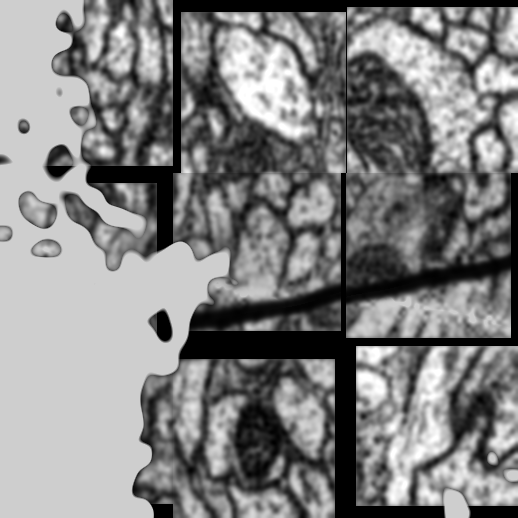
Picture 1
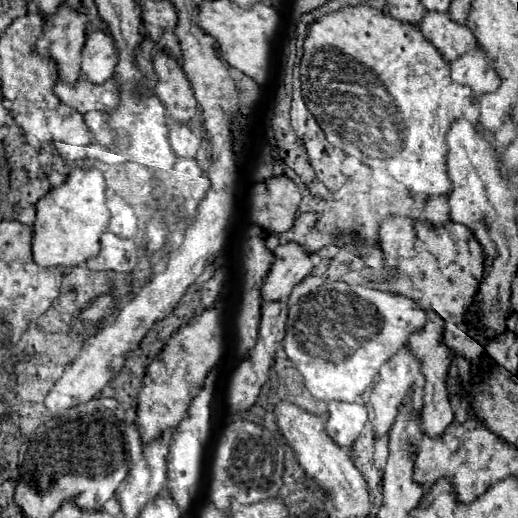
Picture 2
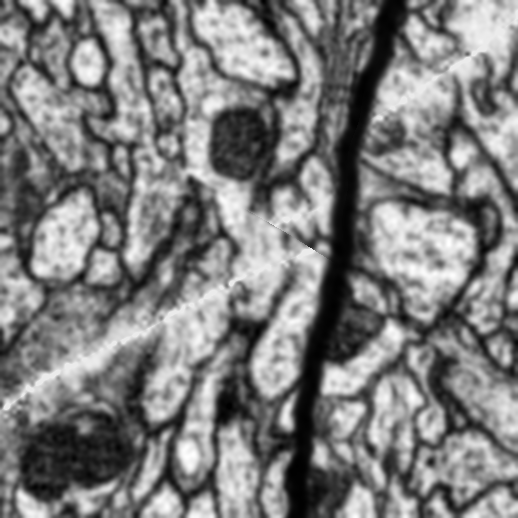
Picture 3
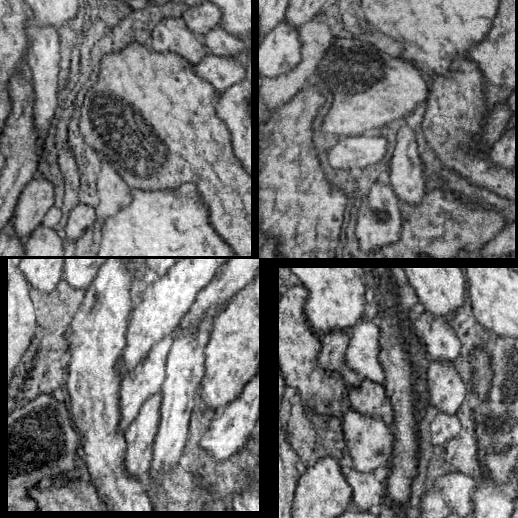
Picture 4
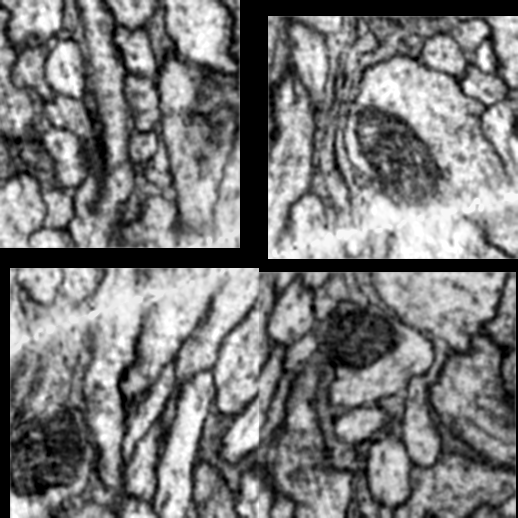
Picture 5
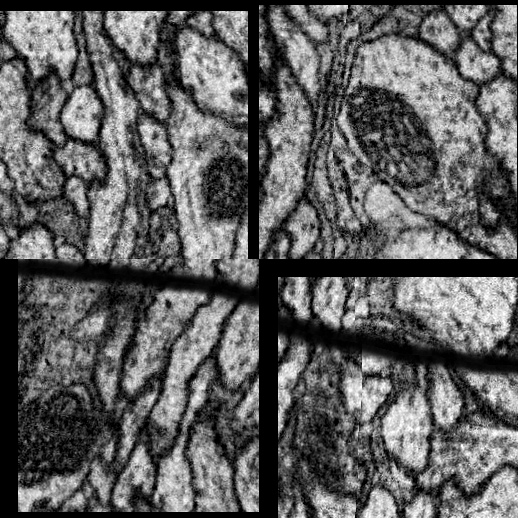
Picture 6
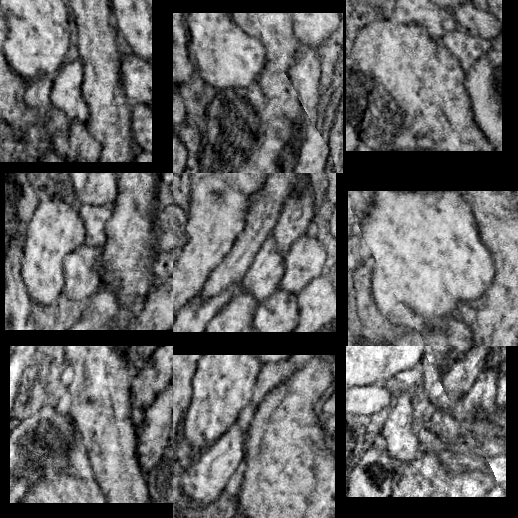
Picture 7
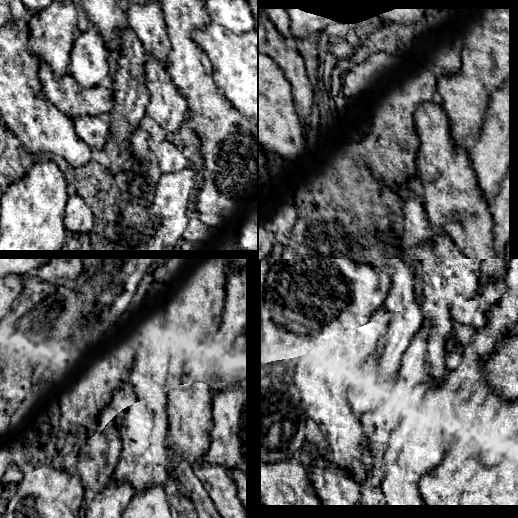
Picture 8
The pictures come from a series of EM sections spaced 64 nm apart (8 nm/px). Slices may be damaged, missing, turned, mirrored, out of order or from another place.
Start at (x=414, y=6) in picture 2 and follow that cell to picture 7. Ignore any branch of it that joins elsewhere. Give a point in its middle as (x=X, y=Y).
(x=414, y=8)

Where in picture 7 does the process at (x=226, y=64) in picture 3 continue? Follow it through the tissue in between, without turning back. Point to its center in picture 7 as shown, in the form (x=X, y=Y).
(x=228, y=58)

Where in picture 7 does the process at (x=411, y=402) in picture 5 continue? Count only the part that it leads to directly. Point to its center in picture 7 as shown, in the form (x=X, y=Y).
(x=402, y=444)

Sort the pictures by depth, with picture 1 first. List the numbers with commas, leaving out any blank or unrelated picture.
1, 8, 2, 3, 6, 5, 4, 7

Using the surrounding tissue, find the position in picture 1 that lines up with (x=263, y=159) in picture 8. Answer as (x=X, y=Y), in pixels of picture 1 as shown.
(x=270, y=141)

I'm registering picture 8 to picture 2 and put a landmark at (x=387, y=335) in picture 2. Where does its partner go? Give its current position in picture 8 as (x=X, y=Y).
(x=360, y=308)

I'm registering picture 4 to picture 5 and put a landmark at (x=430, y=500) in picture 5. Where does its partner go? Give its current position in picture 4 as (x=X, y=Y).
(x=421, y=229)

